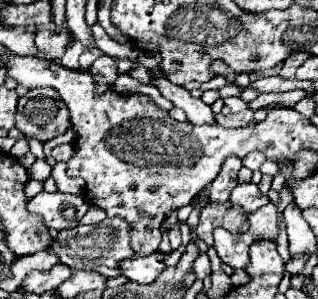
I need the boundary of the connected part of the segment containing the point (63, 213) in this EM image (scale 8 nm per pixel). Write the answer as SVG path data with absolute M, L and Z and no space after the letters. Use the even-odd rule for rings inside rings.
M38 193L28 201L28 213L38 215L48 229L64 231L78 227L80 219L88 211L90 201L86 195L66 195L66 193Z

